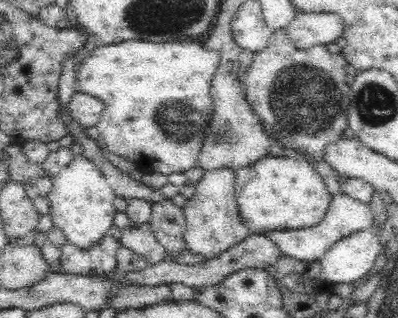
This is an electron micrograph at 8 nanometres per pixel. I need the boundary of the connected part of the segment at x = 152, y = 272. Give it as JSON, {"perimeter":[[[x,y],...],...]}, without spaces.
{"perimeter":[[[251,234],[241,243],[229,247],[227,251],[223,251],[221,255],[208,259],[200,264],[179,264],[171,259],[163,259],[159,263],[150,264],[145,269],[138,272],[127,271],[111,271],[111,273],[103,275],[89,274],[89,276],[97,276],[99,280],[103,282],[111,282],[114,287],[153,287],[161,284],[170,285],[172,283],[182,283],[187,287],[205,287],[205,285],[215,285],[215,283],[221,283],[229,273],[237,271],[239,269],[267,269],[269,266],[275,266],[282,256],[282,251],[279,246],[265,235]]]}

